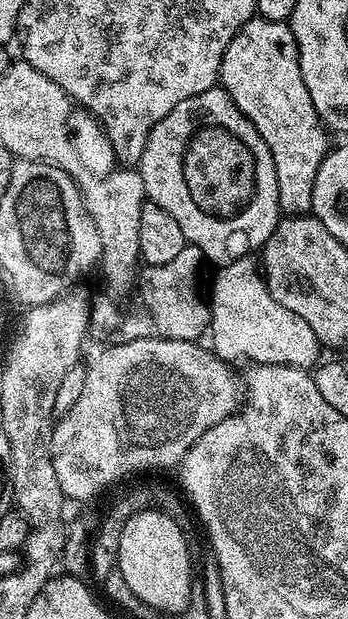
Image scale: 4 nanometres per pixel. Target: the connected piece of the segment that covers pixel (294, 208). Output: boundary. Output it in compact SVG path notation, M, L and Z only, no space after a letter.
M261 16L250 18L245 24L238 29L236 36L232 40L232 44L228 44L228 52L224 52L224 60L222 61L222 73L220 75L221 89L228 92L228 96L236 104L236 108L240 108L240 112L244 112L244 116L256 128L256 132L260 132L260 136L264 136L264 144L268 144L268 148L272 152L272 160L276 164L276 188L278 189L278 208L283 215L286 216L306 216L311 213L310 205L312 204L312 184L316 184L316 172L320 168L320 164L324 160L328 149L326 137L328 131L322 125L320 116L316 112L316 104L312 104L312 96L308 96L308 88L304 88L304 76L300 76L300 60L298 59L298 49L296 48L296 40L286 22L273 22Z

